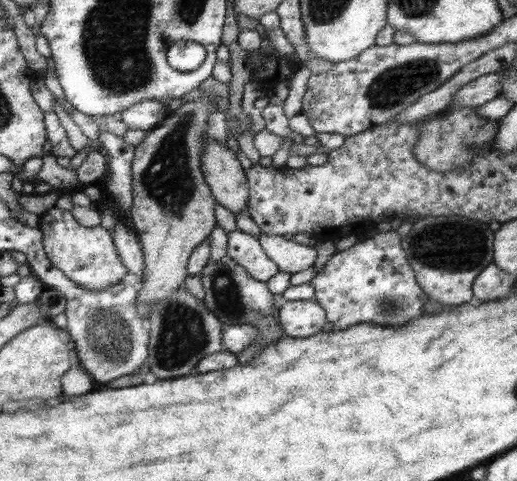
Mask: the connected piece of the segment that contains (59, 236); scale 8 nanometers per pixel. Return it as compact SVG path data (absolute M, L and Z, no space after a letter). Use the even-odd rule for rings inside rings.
M54 207L43 215L39 228L42 229L43 232L45 251L49 259L53 261L54 266L59 268L70 280L73 280L82 288L86 290L106 290L114 286L127 275L130 275L127 274L127 268L122 262L121 257L118 256L117 247L114 244L113 233L108 232L108 230L105 230L102 226L83 226L72 216L72 212L69 210L62 210Z

